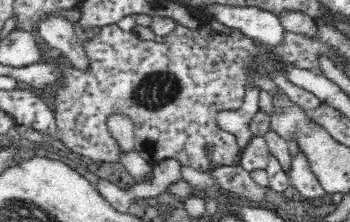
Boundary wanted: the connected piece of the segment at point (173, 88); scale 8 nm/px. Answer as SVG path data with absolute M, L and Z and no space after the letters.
M208 20L197 29L187 29L176 23L173 31L164 37L165 42L143 40L132 31L121 29L119 24L107 24L98 27L97 33L91 39L83 41L87 66L76 66L63 54L56 59L48 59L55 60L60 69L58 85L53 91L56 139L63 141L77 156L83 155L95 162L119 162L123 158L123 149L107 123L111 116L120 115L132 121L132 151L149 162L173 158L184 166L199 171L210 171L211 165L239 165L239 140L235 134L220 129L217 115L221 111L241 109L244 85L252 83L247 69L259 68L255 57L267 61L261 53L256 53L255 38L251 44L251 38L245 37L238 29L221 25L215 20Z

